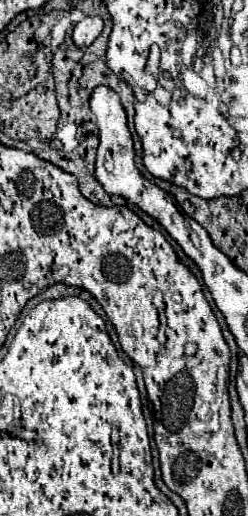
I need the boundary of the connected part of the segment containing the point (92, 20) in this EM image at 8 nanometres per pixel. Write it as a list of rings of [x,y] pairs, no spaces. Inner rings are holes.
[[[83,17],[83,21],[77,23],[73,31],[73,43],[79,49],[87,49],[99,37],[101,29],[103,29],[101,17]]]

